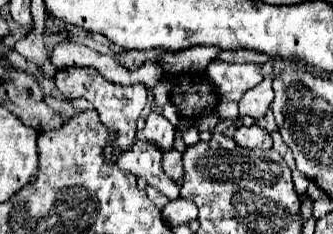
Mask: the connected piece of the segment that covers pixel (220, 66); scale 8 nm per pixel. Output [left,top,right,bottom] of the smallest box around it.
[206,59,262,101]

